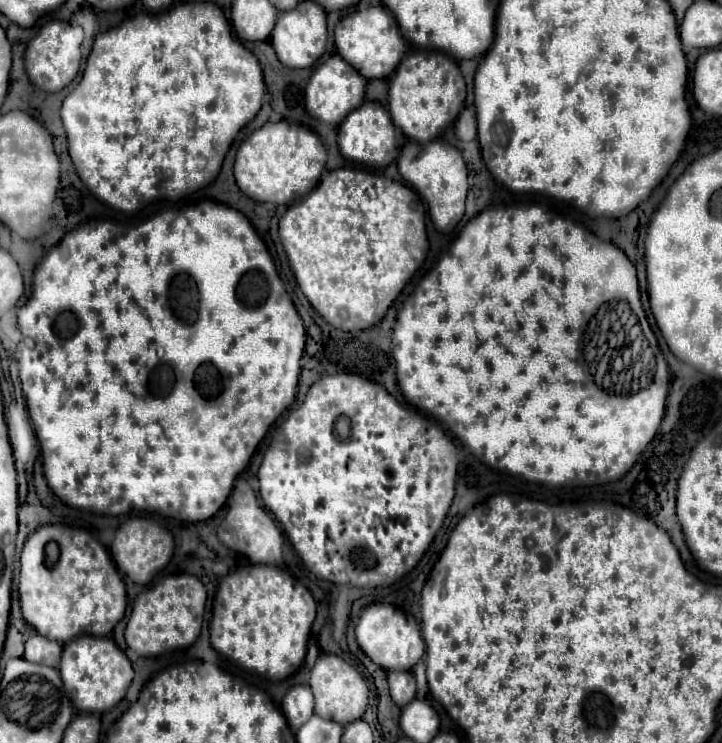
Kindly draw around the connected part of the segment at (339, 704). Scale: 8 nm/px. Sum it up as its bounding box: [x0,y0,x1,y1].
[310,654,368,724]

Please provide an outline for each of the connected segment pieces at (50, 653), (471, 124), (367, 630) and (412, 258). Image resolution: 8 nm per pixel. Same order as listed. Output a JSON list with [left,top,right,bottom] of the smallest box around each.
[[24,636,62,668],[456,110,476,142],[356,603,424,670],[280,168,426,332]]

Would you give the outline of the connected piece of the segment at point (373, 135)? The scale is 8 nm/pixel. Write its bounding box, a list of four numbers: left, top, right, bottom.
[338,102,394,166]

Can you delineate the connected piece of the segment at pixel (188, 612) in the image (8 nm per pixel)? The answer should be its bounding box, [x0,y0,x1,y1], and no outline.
[124,574,206,656]

